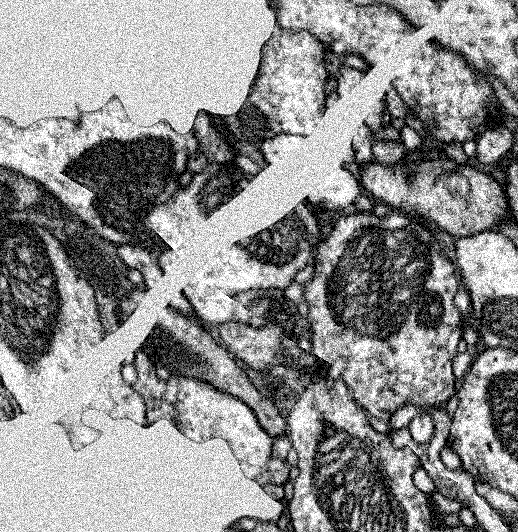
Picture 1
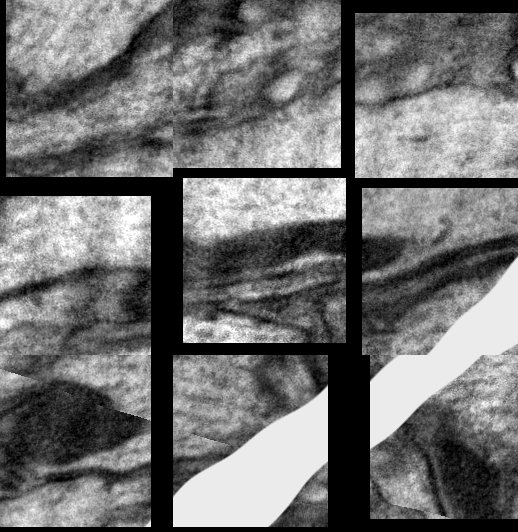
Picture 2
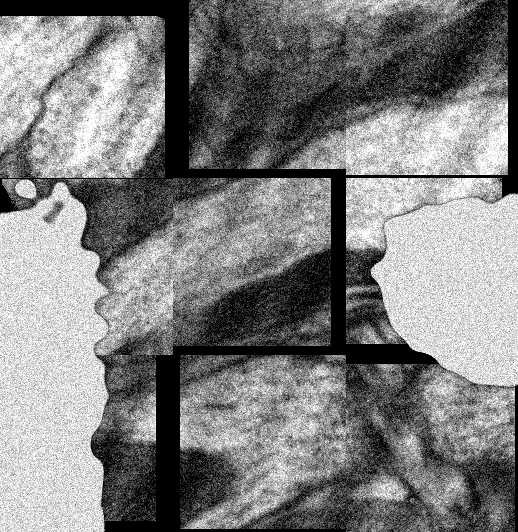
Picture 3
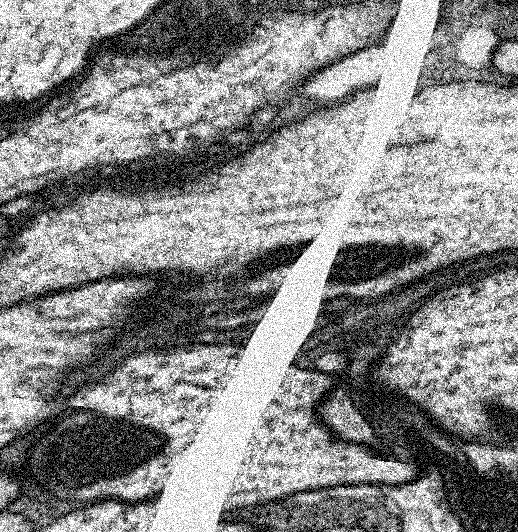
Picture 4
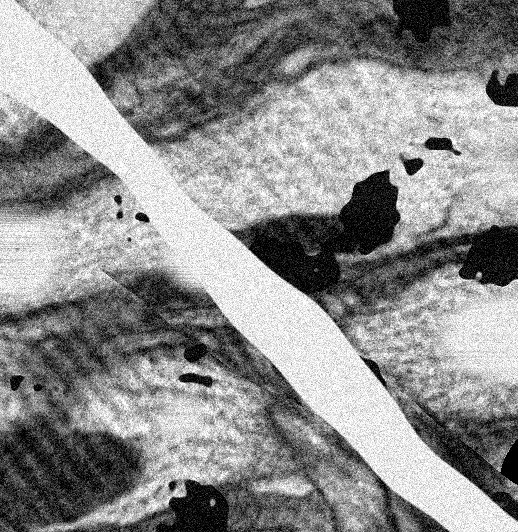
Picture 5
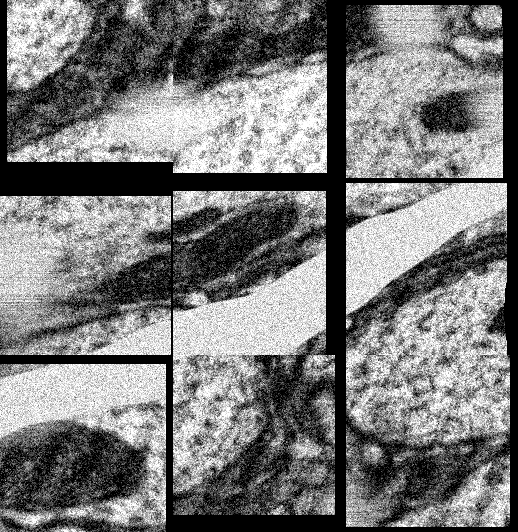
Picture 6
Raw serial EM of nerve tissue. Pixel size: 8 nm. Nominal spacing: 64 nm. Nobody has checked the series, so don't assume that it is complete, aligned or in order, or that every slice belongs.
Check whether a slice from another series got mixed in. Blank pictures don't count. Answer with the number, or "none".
1

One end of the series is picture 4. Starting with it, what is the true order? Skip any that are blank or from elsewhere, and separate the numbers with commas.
4, 2, 5, 3, 6

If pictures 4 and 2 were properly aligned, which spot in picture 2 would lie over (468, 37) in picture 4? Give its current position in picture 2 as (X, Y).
(486, 40)

